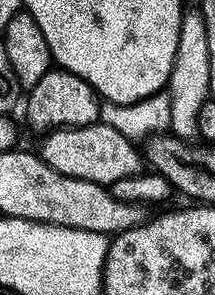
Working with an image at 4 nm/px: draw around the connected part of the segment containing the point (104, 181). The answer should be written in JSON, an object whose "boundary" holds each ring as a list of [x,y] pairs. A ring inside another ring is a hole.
{"boundary":[[[100,121],[91,126],[50,130],[43,135],[42,140],[44,143],[38,147],[42,161],[50,164],[50,168],[78,180],[90,180],[94,184],[110,188],[118,180],[126,180],[126,176],[134,176],[142,170],[142,154],[137,143]]]}

